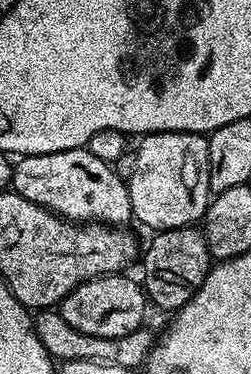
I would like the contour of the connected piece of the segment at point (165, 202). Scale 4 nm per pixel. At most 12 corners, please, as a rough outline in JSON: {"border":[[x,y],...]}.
{"border":[[150,132],[132,153],[133,220],[204,221],[209,137]]}

